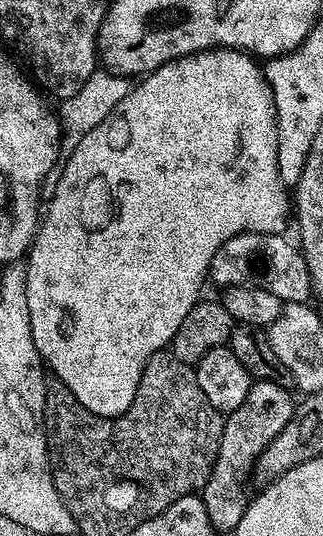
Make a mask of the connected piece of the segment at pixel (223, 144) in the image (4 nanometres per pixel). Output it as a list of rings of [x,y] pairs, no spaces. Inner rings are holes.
[[[215,49],[213,51],[197,51],[194,55],[185,55],[179,59],[174,59],[170,63],[160,65],[160,69],[151,71],[149,75],[139,78],[131,86],[128,97],[124,97],[124,101],[120,101],[120,105],[116,105],[116,109],[107,119],[100,121],[100,125],[96,125],[96,129],[92,129],[79,141],[76,149],[65,160],[66,167],[64,163],[64,166],[61,168],[62,176],[56,185],[56,193],[49,196],[47,203],[50,204],[47,207],[45,204],[44,214],[41,216],[38,224],[38,231],[34,234],[34,243],[30,246],[28,258],[24,263],[27,275],[28,313],[31,315],[32,337],[38,350],[38,358],[48,368],[49,374],[51,376],[54,374],[53,378],[61,383],[62,386],[69,389],[72,397],[76,397],[76,401],[80,401],[80,405],[84,405],[84,409],[88,409],[93,415],[99,415],[105,419],[115,419],[116,416],[124,414],[130,408],[134,399],[139,398],[140,391],[138,391],[138,386],[142,383],[142,374],[146,371],[146,362],[161,347],[169,348],[173,344],[174,335],[180,329],[184,317],[188,317],[188,313],[193,309],[194,304],[199,302],[201,295],[198,294],[202,291],[202,282],[207,282],[213,257],[216,256],[217,250],[226,241],[246,232],[254,232],[260,235],[282,235],[286,231],[284,230],[286,222],[289,219],[291,222],[292,195],[278,172],[278,122],[276,121],[276,109],[274,108],[274,94],[272,93],[270,84],[266,80],[263,68],[261,66],[257,67],[254,63],[257,62],[247,55],[245,51]]]

